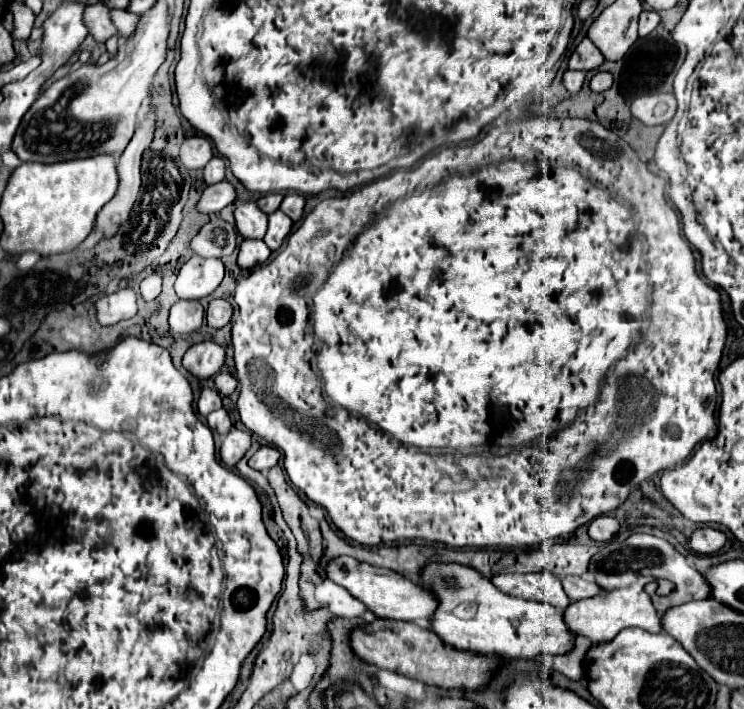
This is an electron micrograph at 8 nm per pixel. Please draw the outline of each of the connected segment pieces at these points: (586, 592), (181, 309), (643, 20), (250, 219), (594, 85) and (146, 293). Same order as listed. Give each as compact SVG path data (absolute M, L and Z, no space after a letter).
M567 575L567 577L561 579L561 585L563 585L563 589L565 589L565 593L567 593L567 597L571 601L579 601L579 599L585 599L585 597L601 593L597 583L593 579L589 579L589 577Z
M177 301L171 307L169 325L175 333L193 333L203 323L203 307L199 301Z
M645 9L639 17L639 37L647 37L659 25L659 13Z
M247 201L235 207L235 223L245 239L263 239L267 231L267 215L259 211L255 201Z
M597 71L593 77L591 77L591 81L589 81L589 87L591 87L591 91L607 91L609 87L613 85L613 75L611 73L607 73L607 71Z
M149 275L141 281L141 295L145 301L153 301L161 293L161 277Z

